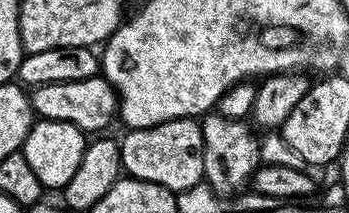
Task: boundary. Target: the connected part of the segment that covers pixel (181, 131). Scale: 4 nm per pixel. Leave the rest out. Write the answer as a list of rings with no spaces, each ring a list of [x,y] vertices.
[[[188,118],[186,120],[170,120],[169,122],[161,122],[157,126],[149,126],[148,128],[133,128],[126,133],[127,137],[122,137],[119,153],[121,154],[121,162],[123,163],[122,171],[126,173],[130,179],[144,180],[145,182],[153,182],[157,186],[165,186],[169,191],[176,194],[189,190],[193,186],[204,183],[203,178],[203,125],[198,119]]]

